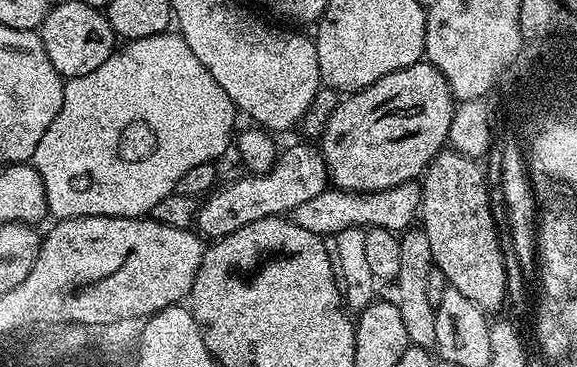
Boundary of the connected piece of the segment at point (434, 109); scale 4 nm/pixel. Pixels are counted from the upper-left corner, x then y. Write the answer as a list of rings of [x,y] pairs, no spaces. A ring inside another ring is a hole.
[[[427,61],[398,69],[398,73],[390,73],[374,81],[374,85],[341,98],[324,126],[324,134],[318,139],[319,154],[321,151],[328,162],[331,186],[342,191],[381,191],[419,180],[432,158],[445,150],[453,110],[452,90],[446,77],[442,77],[440,70]]]

